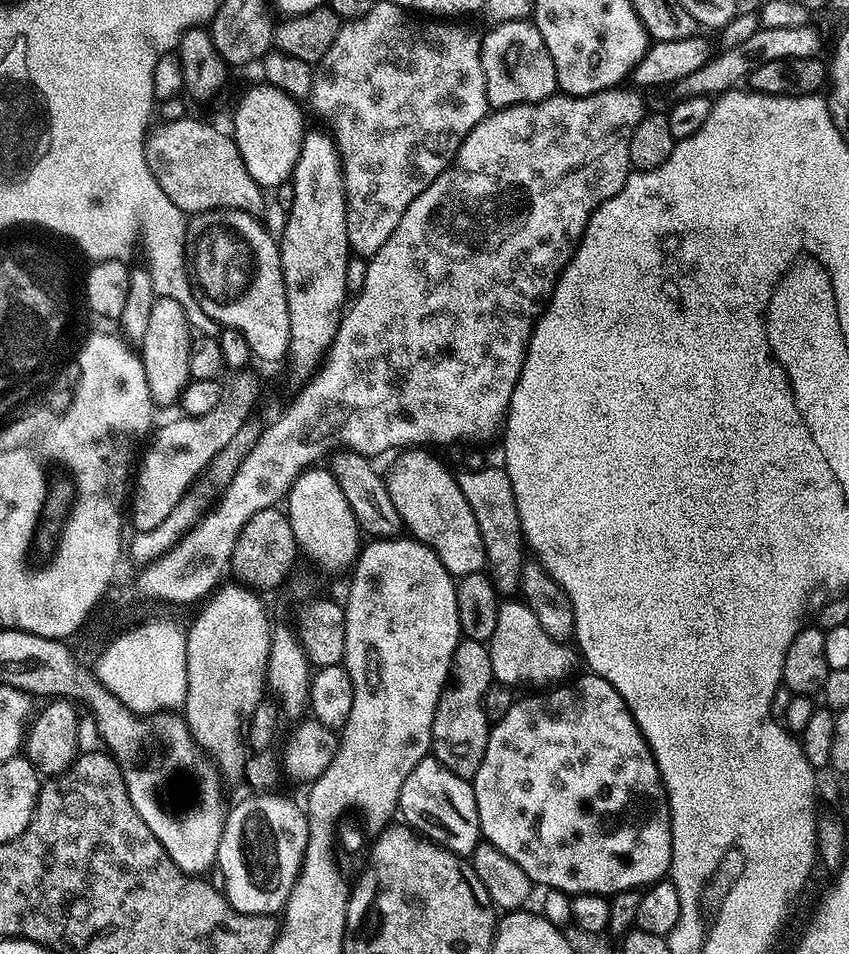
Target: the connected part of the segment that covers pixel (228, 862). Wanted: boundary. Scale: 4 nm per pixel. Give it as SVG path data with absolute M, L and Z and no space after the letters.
M252 794L256 796L248 796L241 804L236 804L227 809L228 818L224 823L224 829L222 830L222 842L218 846L218 854L216 855L216 864L222 870L223 874L226 874L226 886L223 890L228 901L234 906L234 910L238 910L242 914L247 916L276 916L283 913L284 905L293 896L297 880L300 877L301 868L304 865L304 851L306 850L306 842L308 841L308 817L305 809L300 808L292 800L287 800L284 796L260 796L264 794Z

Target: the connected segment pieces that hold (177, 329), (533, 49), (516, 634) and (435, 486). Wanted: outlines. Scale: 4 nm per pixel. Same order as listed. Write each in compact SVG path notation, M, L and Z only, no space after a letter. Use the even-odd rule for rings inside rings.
M156 296L150 313L150 326L142 341L142 359L153 405L175 405L190 379L190 342L194 332L189 327L182 306L173 298Z
M531 19L506 22L489 29L488 33L483 33L480 41L480 61L484 71L488 102L493 109L509 108L515 104L537 104L547 96L557 95L554 58L550 58L550 50L546 50L546 42L542 42L542 34Z
M516 598L501 603L494 634L486 643L492 675L501 684L509 686L529 684L532 687L529 689L540 690L545 686L556 686L567 681L577 671L575 670L576 660L578 664L577 649L571 643L551 637L542 628L538 618L534 618L527 604ZM543 684L548 685L543 686Z
M412 446L401 451L392 469L386 472L390 502L394 502L394 510L398 510L400 523L412 531L409 533L413 537L423 540L436 551L442 566L446 566L454 578L484 572L488 562L487 550L470 502L459 489L453 469L448 469L438 457L424 450Z

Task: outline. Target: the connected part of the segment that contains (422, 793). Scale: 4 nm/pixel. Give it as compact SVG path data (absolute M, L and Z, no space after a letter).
M431 754L424 756L422 762L410 770L406 782L402 782L398 812L401 817L404 815L403 823L413 832L461 858L471 857L482 843L478 802L471 783L446 770Z

